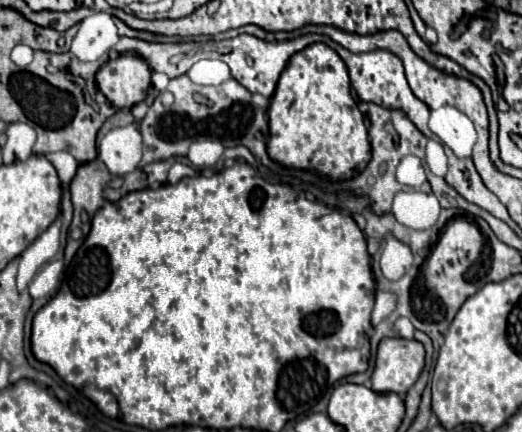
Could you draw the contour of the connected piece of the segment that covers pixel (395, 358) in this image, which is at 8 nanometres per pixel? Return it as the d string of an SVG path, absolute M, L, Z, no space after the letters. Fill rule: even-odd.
M382 339L372 373L376 393L406 393L424 369L424 345L416 339Z

